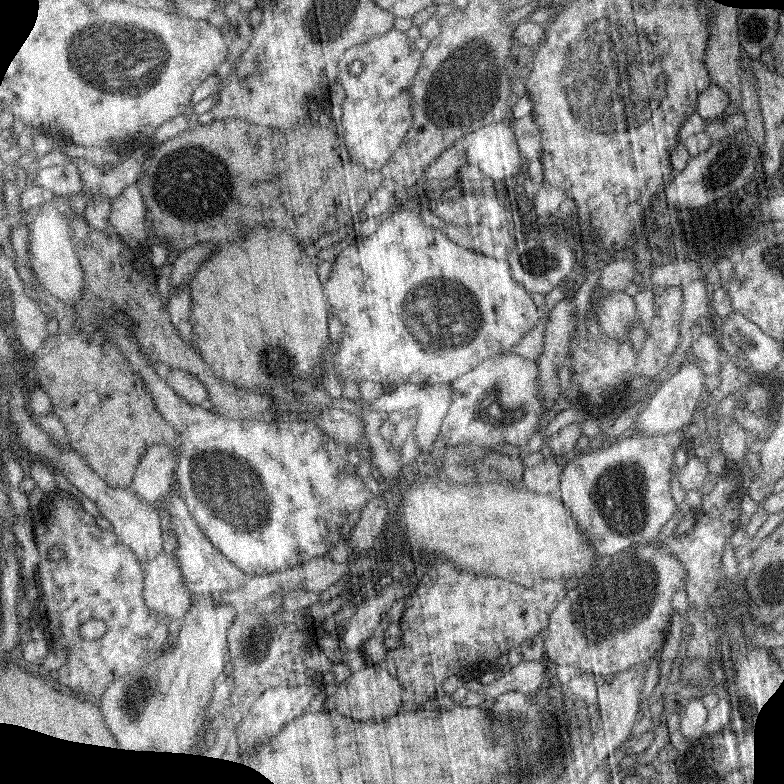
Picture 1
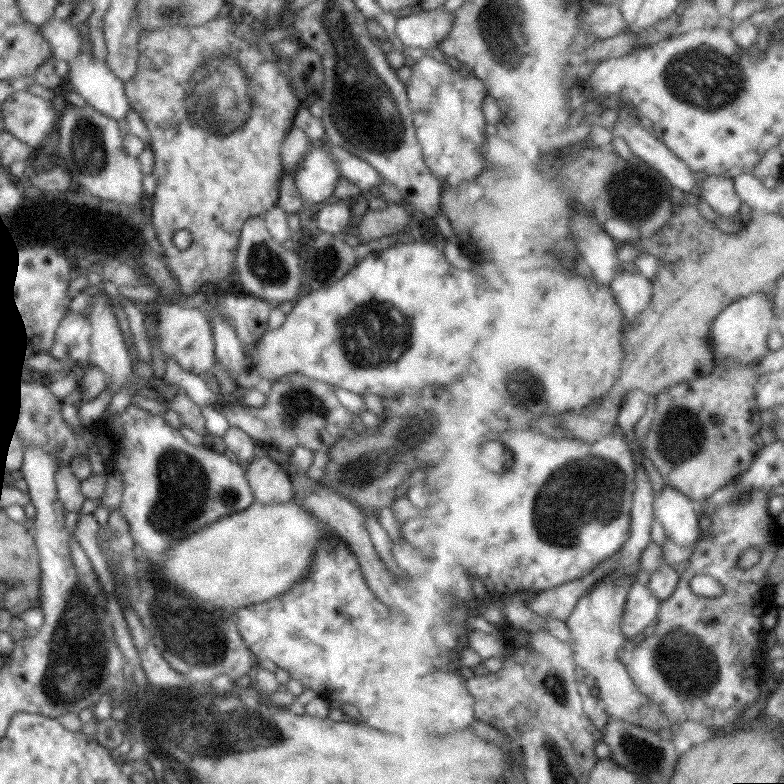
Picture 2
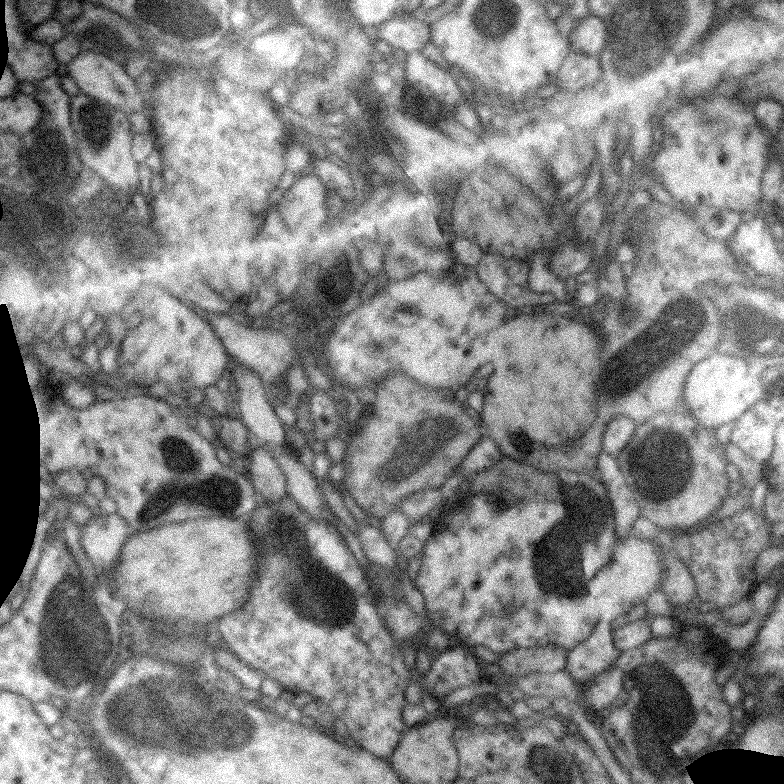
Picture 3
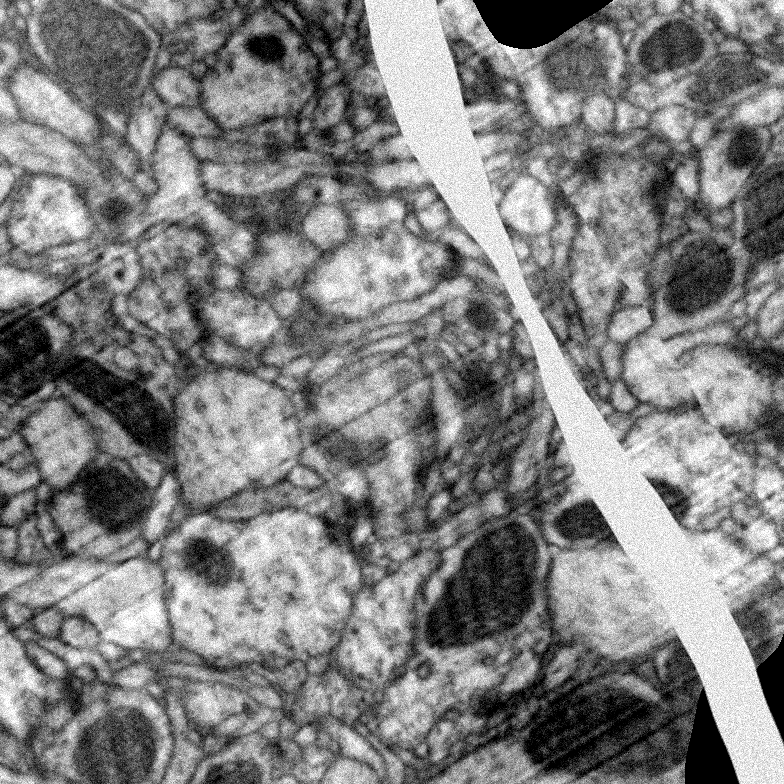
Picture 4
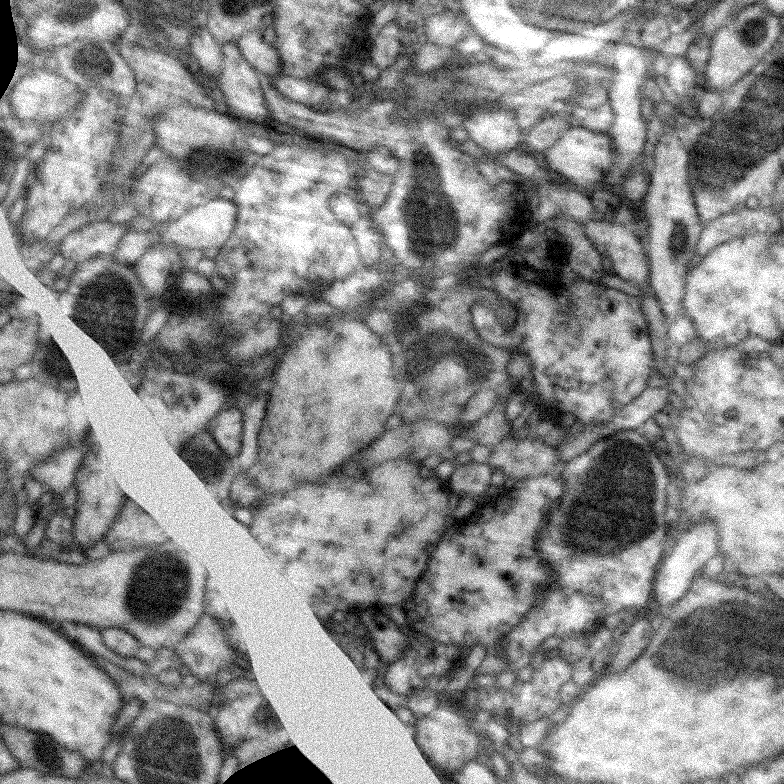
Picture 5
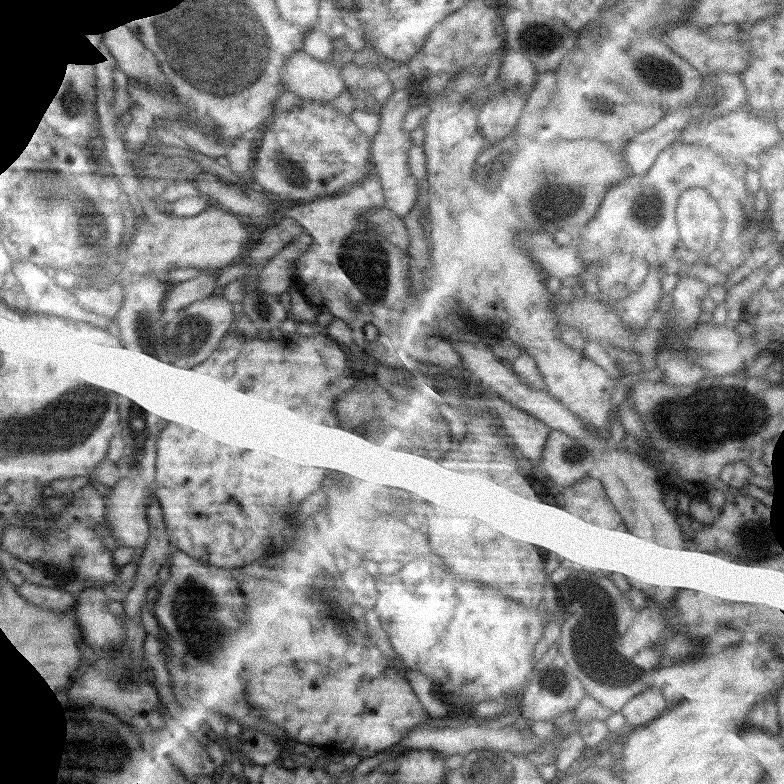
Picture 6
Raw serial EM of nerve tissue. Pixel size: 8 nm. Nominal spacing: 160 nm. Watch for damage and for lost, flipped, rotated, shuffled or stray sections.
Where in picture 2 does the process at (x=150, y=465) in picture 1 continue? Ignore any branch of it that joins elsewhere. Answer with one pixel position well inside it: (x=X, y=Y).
(x=677, y=512)

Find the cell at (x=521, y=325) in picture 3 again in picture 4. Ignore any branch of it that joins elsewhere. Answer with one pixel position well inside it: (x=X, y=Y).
(x=235, y=432)

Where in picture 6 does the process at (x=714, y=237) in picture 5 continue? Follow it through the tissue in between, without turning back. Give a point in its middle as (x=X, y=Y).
(x=46, y=298)

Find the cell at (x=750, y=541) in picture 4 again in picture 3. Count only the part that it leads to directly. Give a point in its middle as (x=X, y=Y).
(x=102, y=538)

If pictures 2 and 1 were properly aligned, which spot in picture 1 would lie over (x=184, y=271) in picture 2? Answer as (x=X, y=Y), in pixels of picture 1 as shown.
(x=639, y=259)

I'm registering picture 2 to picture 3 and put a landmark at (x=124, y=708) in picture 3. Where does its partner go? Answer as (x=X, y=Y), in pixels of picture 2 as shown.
(x=137, y=709)

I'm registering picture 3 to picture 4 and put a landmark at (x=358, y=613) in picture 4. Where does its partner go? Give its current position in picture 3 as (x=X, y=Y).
(x=425, y=597)

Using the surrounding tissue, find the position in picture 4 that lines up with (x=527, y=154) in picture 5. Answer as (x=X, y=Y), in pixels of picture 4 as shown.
(x=501, y=201)

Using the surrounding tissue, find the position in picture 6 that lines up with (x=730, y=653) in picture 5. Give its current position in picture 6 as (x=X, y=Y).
(x=79, y=763)

